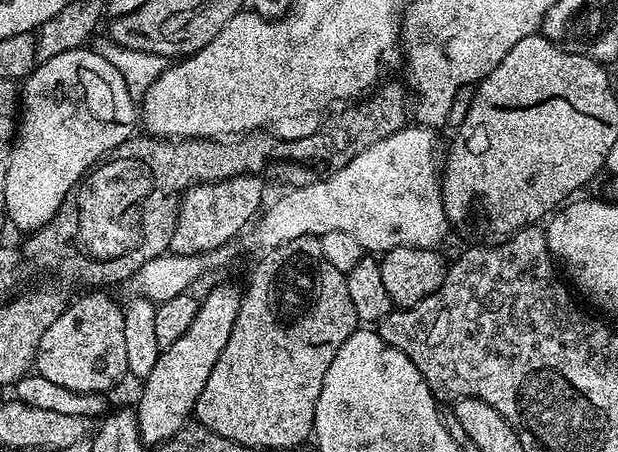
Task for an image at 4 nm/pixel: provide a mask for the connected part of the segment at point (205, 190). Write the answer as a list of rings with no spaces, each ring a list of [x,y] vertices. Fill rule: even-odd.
[[[238,175],[225,181],[197,183],[190,187],[179,202],[170,254],[204,255],[218,247],[228,246],[232,242],[230,239],[260,214],[264,206],[263,183],[258,175]]]

